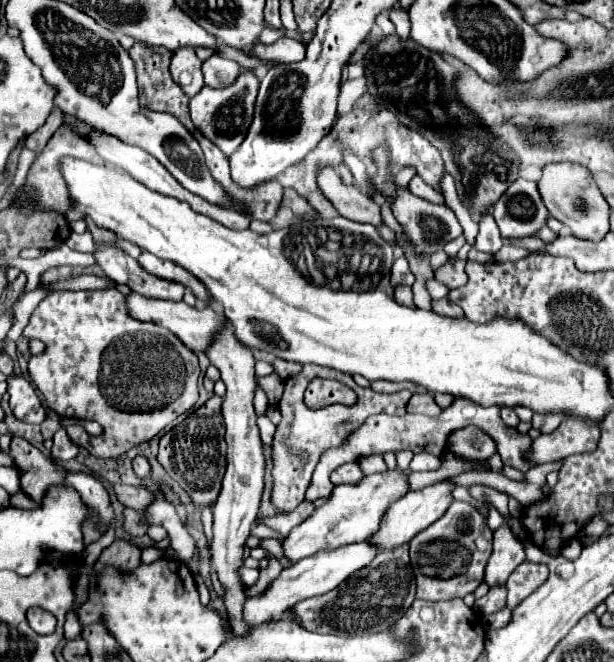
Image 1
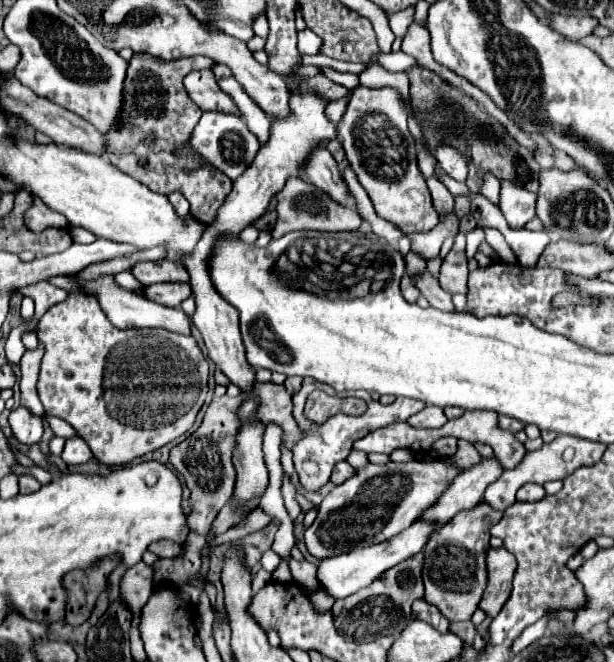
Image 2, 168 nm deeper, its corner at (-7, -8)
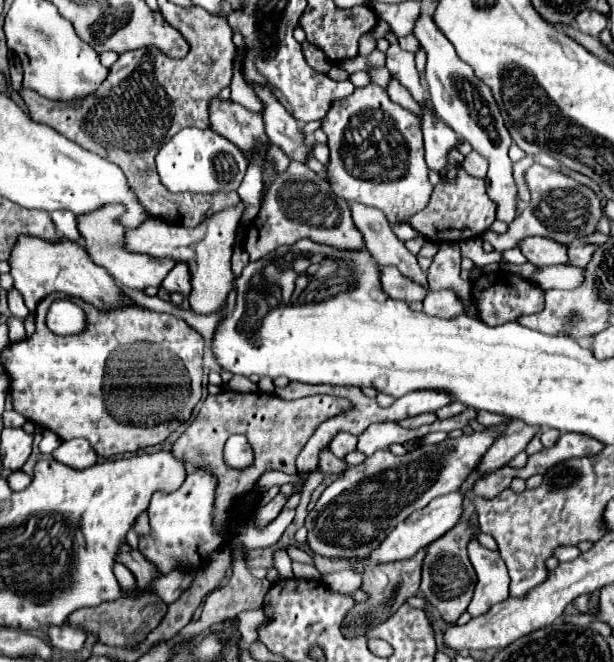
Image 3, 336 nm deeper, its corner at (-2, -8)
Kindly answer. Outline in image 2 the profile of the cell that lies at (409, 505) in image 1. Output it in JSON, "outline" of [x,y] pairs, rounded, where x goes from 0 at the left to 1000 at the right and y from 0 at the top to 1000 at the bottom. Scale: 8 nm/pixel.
{"outline":[[[801,689],[801,692],[785,692],[779,701],[765,704],[756,710],[743,725],[730,734],[730,740],[717,749],[717,755],[691,773],[694,785],[710,785],[713,792],[726,792],[736,785],[746,773],[772,767],[785,749],[788,740],[814,722],[821,713],[821,704]]]}

